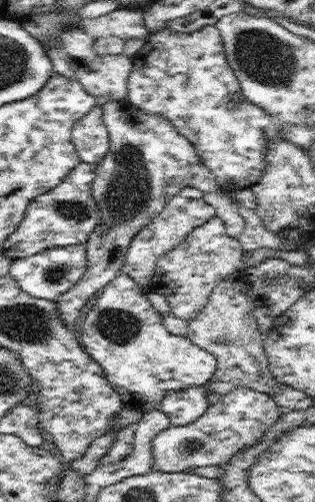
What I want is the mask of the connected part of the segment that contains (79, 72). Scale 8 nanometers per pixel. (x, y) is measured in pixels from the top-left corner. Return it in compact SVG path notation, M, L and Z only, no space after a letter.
M79 28L62 30L59 34L59 46L48 50L47 56L52 61L55 73L75 79L77 83L83 85L87 94L93 95L96 99L104 97L107 101L126 100L129 76L133 70L132 58L122 53L97 56L93 50L93 45L95 45L95 38L91 38L87 32L83 32Z

